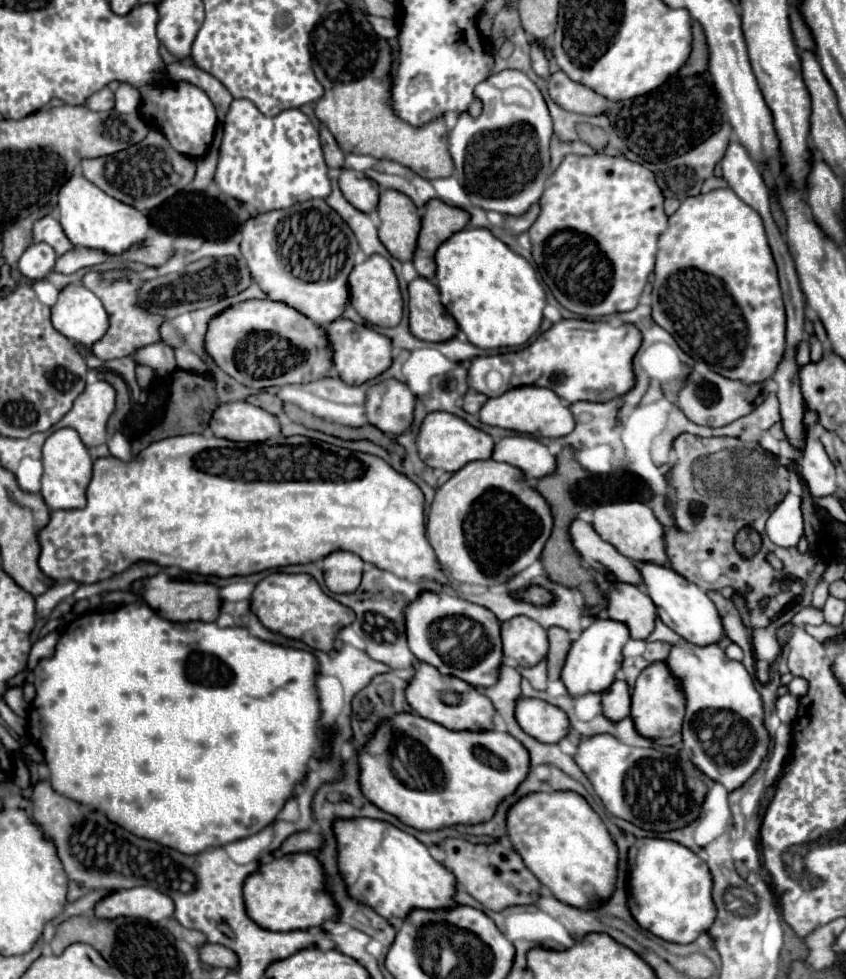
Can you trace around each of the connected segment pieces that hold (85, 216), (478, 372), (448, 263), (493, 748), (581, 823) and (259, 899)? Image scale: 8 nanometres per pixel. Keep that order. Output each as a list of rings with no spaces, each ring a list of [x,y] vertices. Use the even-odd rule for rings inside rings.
[[[74,171],[74,175],[60,187],[58,209],[60,209],[60,225],[66,237],[76,247],[104,249],[106,253],[118,255],[124,253],[132,243],[142,241],[150,229],[148,219],[140,211],[106,195],[102,189],[90,183],[80,171]]]
[[[564,319],[560,323],[554,323],[534,343],[520,351],[492,357],[476,357],[470,367],[468,383],[472,389],[488,397],[498,397],[504,391],[520,385],[538,385],[552,389],[558,397],[562,397],[568,403],[604,403],[628,393],[634,387],[636,375],[632,369],[632,359],[640,345],[642,333],[632,323],[612,327],[606,321]],[[492,369],[502,375],[502,385],[498,391],[488,389],[486,385],[486,375]]]
[[[466,227],[440,245],[436,253],[436,285],[442,295],[444,307],[456,319],[458,327],[466,333],[468,341],[480,349],[520,347],[542,325],[542,311],[546,307],[546,293],[536,279],[534,267],[518,253],[514,253],[504,241],[492,235],[490,229]]]
[[[398,713],[378,727],[372,741],[360,753],[360,785],[364,795],[404,825],[420,831],[436,831],[454,825],[490,821],[496,807],[512,795],[530,773],[528,749],[510,733],[500,731],[450,731],[420,715]]]
[[[572,791],[532,793],[510,807],[506,823],[508,839],[558,901],[586,909],[612,897],[618,877],[618,847],[584,797]]]
[[[292,853],[261,865],[244,883],[244,901],[250,919],[270,931],[296,931],[318,927],[338,915],[338,905],[326,889],[322,863],[310,853]]]

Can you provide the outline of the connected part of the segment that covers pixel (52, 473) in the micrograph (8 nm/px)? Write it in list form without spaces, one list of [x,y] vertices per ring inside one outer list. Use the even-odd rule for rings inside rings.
[[[74,429],[54,431],[42,451],[44,475],[42,475],[42,499],[50,509],[82,509],[86,505],[86,487],[92,477],[92,457]]]

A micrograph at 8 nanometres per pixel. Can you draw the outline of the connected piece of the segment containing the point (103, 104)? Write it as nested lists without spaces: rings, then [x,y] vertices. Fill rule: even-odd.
[[[110,87],[100,89],[98,93],[94,93],[88,99],[86,107],[90,107],[92,111],[110,111],[110,109],[114,109],[114,91]]]

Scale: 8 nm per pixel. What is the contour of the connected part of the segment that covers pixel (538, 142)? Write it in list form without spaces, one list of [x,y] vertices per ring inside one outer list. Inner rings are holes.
[[[504,69],[492,73],[488,79],[480,81],[474,89],[474,97],[482,101],[482,113],[478,117],[468,111],[460,113],[458,123],[450,131],[450,155],[456,167],[456,179],[466,189],[470,201],[476,207],[498,211],[502,215],[522,215],[532,203],[536,203],[546,187],[550,175],[550,137],[552,119],[540,89],[516,69]]]

